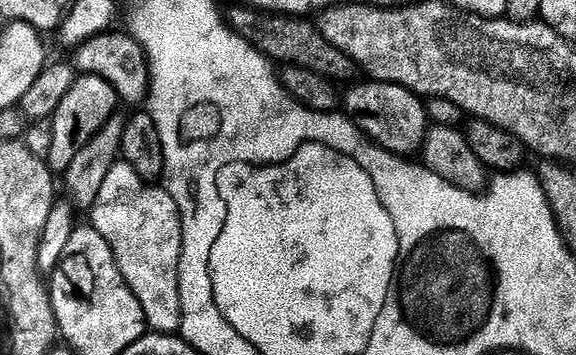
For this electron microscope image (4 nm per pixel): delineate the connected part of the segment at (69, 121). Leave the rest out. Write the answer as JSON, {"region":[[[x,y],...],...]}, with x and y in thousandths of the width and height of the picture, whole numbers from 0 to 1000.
{"region":[[[149,208],[135,217],[89,338],[92,346],[92,394],[85,439],[82,437],[87,476],[106,490],[115,487],[123,473],[132,437],[144,425],[167,377],[186,358],[200,332],[198,321],[208,287],[200,245],[186,225]]]}

